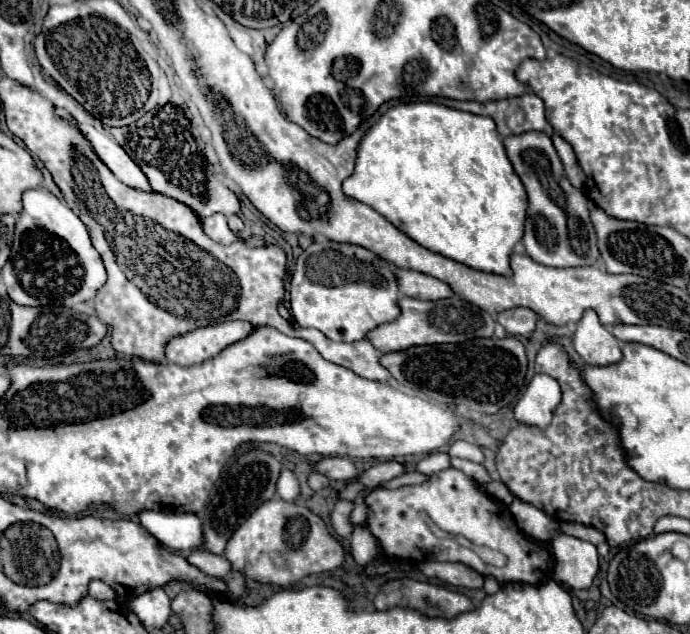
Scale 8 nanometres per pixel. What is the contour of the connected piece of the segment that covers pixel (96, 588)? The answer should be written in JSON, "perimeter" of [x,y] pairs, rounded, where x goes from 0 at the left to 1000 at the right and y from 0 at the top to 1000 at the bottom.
{"perimeter":[[[135,913],[129,920],[129,938],[138,945],[167,945],[167,932],[143,913]]]}

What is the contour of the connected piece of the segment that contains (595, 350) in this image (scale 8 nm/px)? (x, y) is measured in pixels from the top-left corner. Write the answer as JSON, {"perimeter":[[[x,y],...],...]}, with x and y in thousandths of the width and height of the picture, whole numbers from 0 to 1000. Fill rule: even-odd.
{"perimeter":[[[851,487],[836,509],[830,544],[845,573],[859,579],[888,576],[903,563],[897,550],[897,535],[888,532],[877,513],[871,513],[865,494],[857,487]]]}

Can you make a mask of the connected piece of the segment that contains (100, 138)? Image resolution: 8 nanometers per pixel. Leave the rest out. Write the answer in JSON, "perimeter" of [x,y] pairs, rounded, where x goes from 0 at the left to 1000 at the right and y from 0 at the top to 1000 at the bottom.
{"perimeter":[[[112,194],[112,200],[114,200],[114,207],[120,207],[120,213],[126,213],[132,229],[138,232],[138,241],[143,244],[143,251],[149,251],[149,257],[164,270],[164,276],[172,285],[184,289],[187,295],[204,298],[204,301],[219,301],[219,292],[213,289],[213,279],[207,276],[207,270],[201,270],[196,254],[172,232],[172,226],[167,226],[167,219],[143,210],[132,197]]]}

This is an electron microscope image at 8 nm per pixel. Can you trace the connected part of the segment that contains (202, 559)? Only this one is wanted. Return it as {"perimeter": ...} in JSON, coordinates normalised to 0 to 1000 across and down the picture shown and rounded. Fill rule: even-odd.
{"perimeter":[[[283,866],[283,869],[277,869],[274,879],[271,879],[271,885],[277,891],[283,891],[286,897],[291,897],[294,904],[306,907],[306,910],[323,910],[335,897],[335,888],[329,885],[329,879],[312,875],[312,872],[300,869],[300,866]]]}

